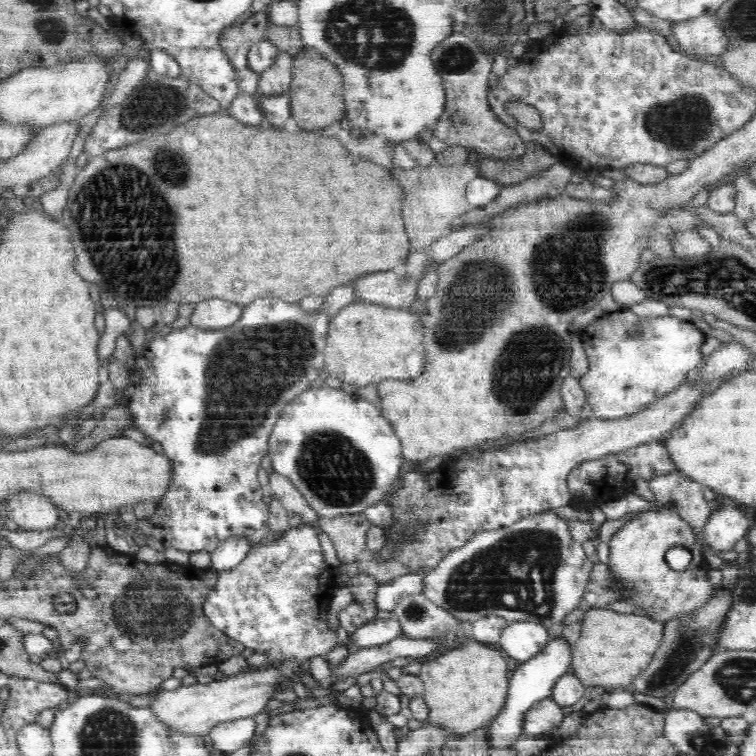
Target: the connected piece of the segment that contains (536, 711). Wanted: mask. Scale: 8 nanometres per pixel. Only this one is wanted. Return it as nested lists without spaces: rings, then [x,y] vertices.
[[[544,698],[527,710],[524,716],[522,730],[528,736],[539,736],[555,732],[565,717],[562,707],[552,698]]]

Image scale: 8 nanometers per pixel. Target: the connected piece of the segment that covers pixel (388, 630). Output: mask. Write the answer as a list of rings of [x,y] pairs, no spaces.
[[[392,614],[388,620],[371,621],[350,634],[350,640],[356,644],[356,646],[350,644],[350,650],[354,652],[372,646],[380,646],[380,644],[394,640],[401,633],[402,627]]]

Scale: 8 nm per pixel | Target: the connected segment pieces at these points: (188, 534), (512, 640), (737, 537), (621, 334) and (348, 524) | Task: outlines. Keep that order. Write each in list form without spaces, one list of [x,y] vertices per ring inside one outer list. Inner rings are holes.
[[[256,298],[246,306],[242,316],[230,326],[218,329],[202,329],[188,325],[181,329],[174,329],[168,333],[166,338],[160,340],[148,340],[148,348],[144,350],[142,358],[136,358],[136,368],[129,373],[129,385],[121,392],[120,404],[127,406],[133,416],[132,427],[140,430],[146,437],[153,439],[156,446],[166,457],[170,459],[172,474],[171,482],[167,486],[167,494],[158,503],[155,514],[148,520],[138,520],[133,528],[142,531],[147,536],[154,537],[161,542],[165,548],[174,548],[184,552],[212,553],[218,545],[232,538],[240,538],[248,541],[252,546],[264,542],[269,528],[270,508],[268,504],[268,493],[264,491],[258,482],[258,468],[260,460],[269,452],[269,436],[274,428],[275,422],[281,417],[282,411],[290,401],[294,400],[306,388],[312,388],[310,384],[324,372],[324,347],[327,343],[330,318],[319,309],[311,312],[304,311],[299,304],[290,304],[282,300],[272,298]]]
[[[519,621],[504,628],[498,644],[503,652],[521,663],[536,656],[550,640],[548,630],[544,626]]]
[[[723,501],[703,529],[703,538],[712,550],[730,551],[750,530],[744,507]]]
[[[624,308],[605,313],[590,326],[584,326],[576,332],[588,358],[588,372],[579,378],[587,395],[586,402],[592,407],[594,417],[609,421],[630,417],[648,409],[656,400],[668,396],[682,385],[690,370],[702,368],[707,358],[700,349],[707,336],[691,321],[679,320],[673,315],[640,319],[630,308]]]
[[[364,512],[332,519],[320,517],[315,526],[329,536],[342,565],[365,557],[368,551],[367,534],[372,530],[372,524],[366,520]]]

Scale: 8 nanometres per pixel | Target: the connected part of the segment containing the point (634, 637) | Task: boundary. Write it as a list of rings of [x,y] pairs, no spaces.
[[[606,607],[592,608],[586,611],[582,631],[572,648],[570,672],[586,687],[602,686],[606,690],[627,688],[650,664],[660,646],[664,628],[664,625],[646,616],[619,614]]]

